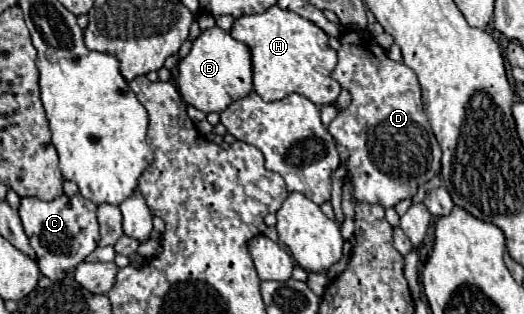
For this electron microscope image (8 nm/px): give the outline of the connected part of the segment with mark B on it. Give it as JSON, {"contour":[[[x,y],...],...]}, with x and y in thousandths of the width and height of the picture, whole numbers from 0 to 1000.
{"contour":[[[408,83],[389,96],[366,140],[363,172],[340,204],[340,287],[355,331],[397,357],[424,357],[439,325],[481,293],[481,172],[439,102]]]}

